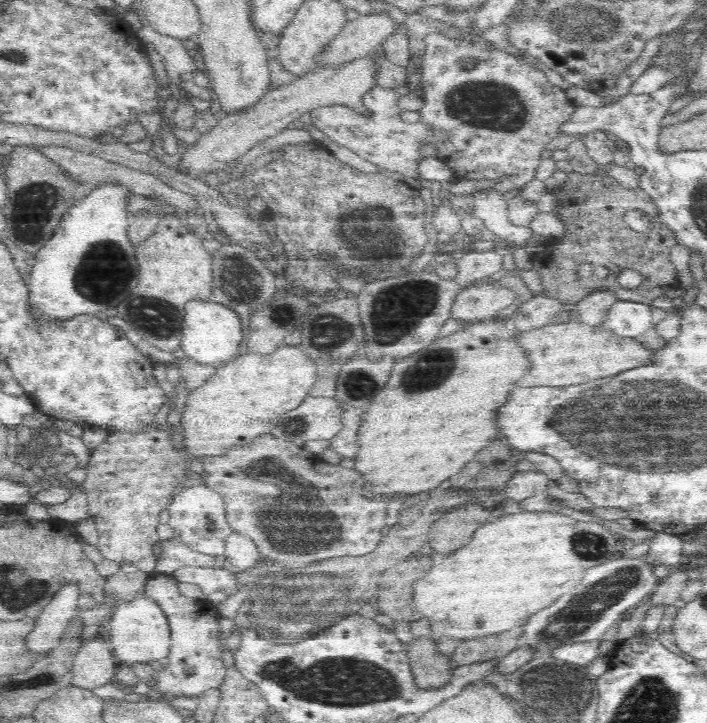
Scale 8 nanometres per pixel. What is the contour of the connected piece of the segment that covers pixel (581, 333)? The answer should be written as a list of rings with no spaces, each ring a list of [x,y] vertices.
[[[571,319],[569,322],[556,321],[544,328],[532,332],[522,332],[518,336],[518,344],[526,350],[528,360],[530,360],[530,370],[516,382],[516,386],[570,386],[570,384],[582,384],[594,378],[604,378],[604,376],[614,376],[618,372],[638,368],[655,361],[655,351],[645,347],[634,338],[624,338],[614,334],[611,330],[602,330],[601,326],[590,326],[582,323],[579,319]]]

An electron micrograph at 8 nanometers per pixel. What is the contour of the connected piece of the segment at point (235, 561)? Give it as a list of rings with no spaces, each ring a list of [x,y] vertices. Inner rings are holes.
[[[232,532],[228,536],[223,556],[227,558],[229,564],[242,571],[252,569],[262,558],[255,542],[249,536],[239,532]]]

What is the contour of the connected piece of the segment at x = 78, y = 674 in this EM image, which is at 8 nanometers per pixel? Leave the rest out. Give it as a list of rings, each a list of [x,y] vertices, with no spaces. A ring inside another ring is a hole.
[[[97,633],[92,641],[78,648],[74,656],[71,685],[93,691],[115,681],[116,664],[112,656],[111,643],[104,641]]]

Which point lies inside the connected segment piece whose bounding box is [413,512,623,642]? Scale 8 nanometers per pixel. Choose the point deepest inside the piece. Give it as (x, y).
(509, 571)

